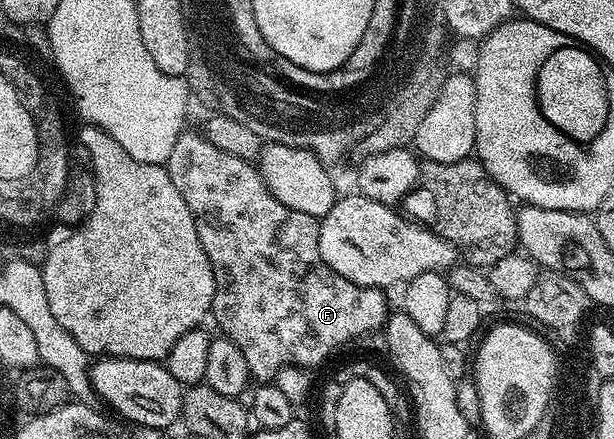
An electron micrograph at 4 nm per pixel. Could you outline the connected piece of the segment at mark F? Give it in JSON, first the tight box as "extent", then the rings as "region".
{"extent":[165,130,389,380],"region":[[[184,130],[183,134],[177,137],[177,145],[173,145],[173,153],[169,153],[165,166],[169,173],[169,181],[173,181],[173,185],[177,185],[177,193],[181,193],[181,197],[185,197],[185,205],[189,205],[189,213],[193,213],[193,221],[197,225],[197,237],[201,237],[201,245],[209,257],[209,265],[213,269],[215,278],[215,296],[211,302],[213,319],[219,322],[219,327],[223,330],[220,332],[226,338],[233,340],[237,349],[241,349],[241,353],[245,357],[245,365],[249,365],[252,380],[274,380],[275,374],[283,367],[316,369],[315,367],[321,366],[342,343],[343,346],[350,344],[351,340],[361,337],[365,333],[380,330],[386,324],[389,314],[387,299],[383,296],[386,294],[378,287],[357,285],[353,281],[341,277],[333,269],[329,269],[329,265],[325,265],[319,248],[319,220],[309,213],[297,213],[297,209],[289,209],[289,205],[281,205],[281,201],[277,201],[277,197],[273,197],[273,193],[269,193],[265,181],[259,176],[258,166],[252,160],[233,157],[233,153],[225,153],[225,149],[217,149],[217,145],[213,145],[200,132],[198,135],[197,132],[191,130]]]}

